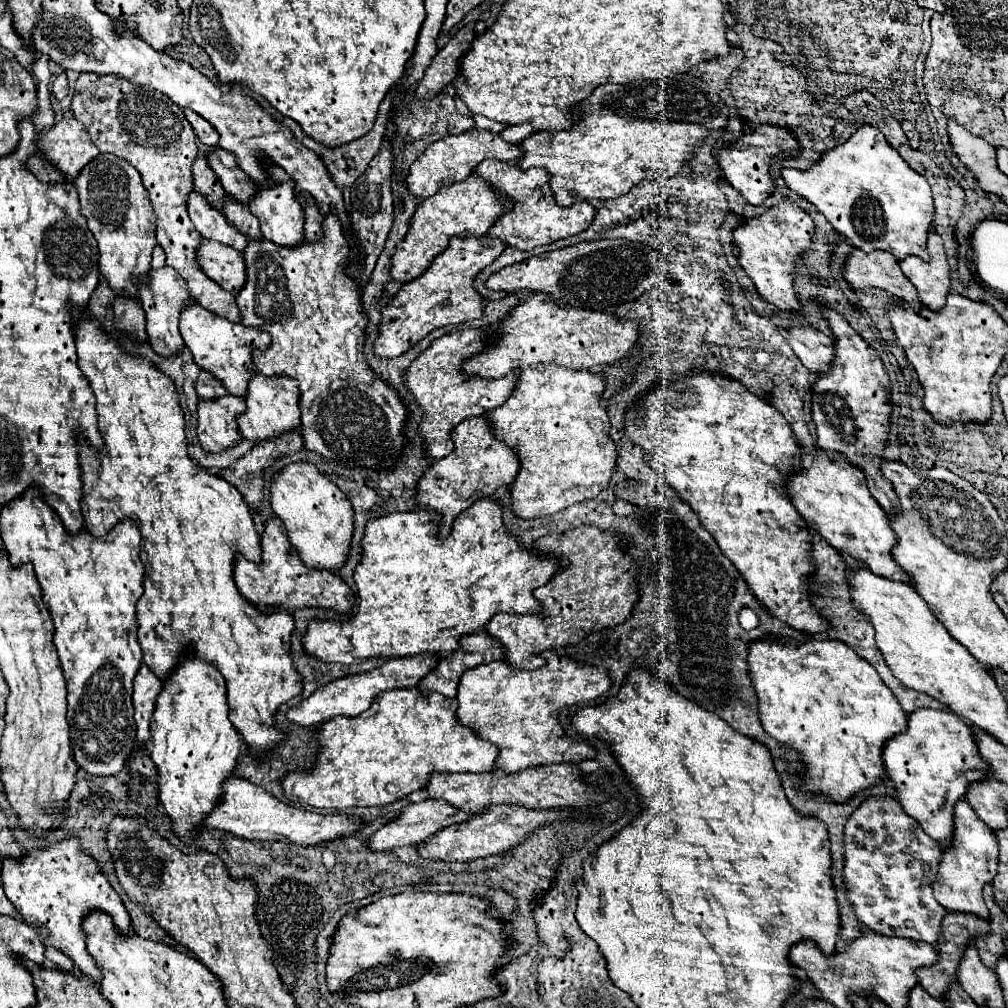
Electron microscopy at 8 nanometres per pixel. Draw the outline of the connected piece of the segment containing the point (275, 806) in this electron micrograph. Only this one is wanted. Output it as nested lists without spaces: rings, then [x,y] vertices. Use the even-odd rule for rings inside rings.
[[[228,777],[224,781],[222,799],[218,801],[216,809],[206,815],[204,827],[224,829],[244,839],[262,839],[262,841],[278,839],[298,845],[316,845],[328,839],[336,839],[338,835],[352,835],[358,829],[358,821],[360,821],[358,817],[348,817],[344,813],[316,813],[316,811],[296,809],[246,779]]]

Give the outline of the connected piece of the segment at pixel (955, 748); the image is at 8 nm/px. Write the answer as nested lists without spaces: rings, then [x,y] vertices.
[[[922,707],[914,711],[914,715],[908,715],[906,731],[886,741],[882,759],[904,811],[912,815],[932,839],[948,845],[952,841],[954,803],[966,795],[966,787],[972,781],[988,773],[988,763],[980,759],[970,727],[952,711]]]

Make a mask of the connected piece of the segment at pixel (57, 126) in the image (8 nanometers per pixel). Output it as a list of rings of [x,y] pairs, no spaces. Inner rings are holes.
[[[68,117],[42,129],[42,155],[52,161],[68,181],[72,181],[80,169],[90,163],[100,151],[90,143],[90,135],[78,119]]]

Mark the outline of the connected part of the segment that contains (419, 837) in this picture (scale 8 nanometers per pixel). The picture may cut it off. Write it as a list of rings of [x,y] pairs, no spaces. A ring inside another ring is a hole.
[[[426,799],[422,803],[412,803],[412,805],[406,805],[402,809],[402,813],[388,821],[386,825],[382,825],[368,841],[366,841],[366,847],[372,847],[372,851],[390,851],[394,847],[402,847],[402,845],[416,845],[416,843],[422,843],[426,841],[428,837],[432,837],[438,829],[444,829],[448,825],[454,825],[454,823],[462,823],[470,819],[470,813],[464,813],[456,807],[452,807],[450,803],[444,803],[440,799]]]

